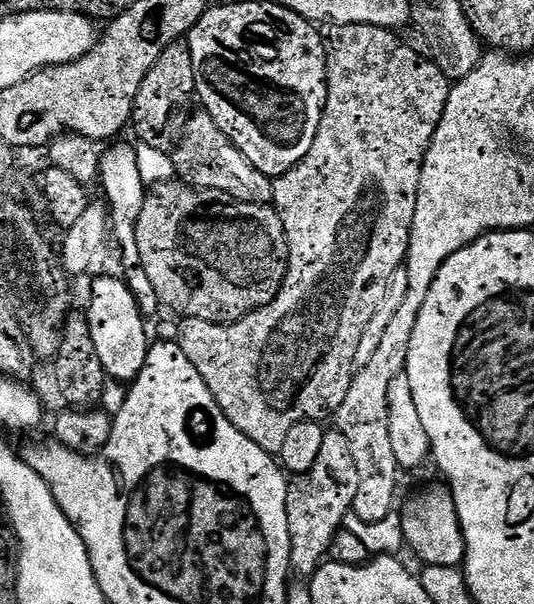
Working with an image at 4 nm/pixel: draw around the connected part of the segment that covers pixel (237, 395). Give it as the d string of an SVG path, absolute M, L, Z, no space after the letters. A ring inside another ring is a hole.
M332 23L326 28L327 44L327 104L321 117L321 125L317 129L317 137L313 137L313 145L309 153L289 173L278 176L274 180L275 198L273 206L281 217L281 225L287 234L287 276L283 278L283 287L261 309L249 313L236 323L210 323L200 319L183 319L177 327L179 347L193 361L193 369L201 373L205 385L209 385L209 393L217 401L217 405L225 413L225 417L249 437L249 441L257 441L261 449L270 455L278 456L281 445L285 445L285 437L295 423L326 420L332 413L339 410L351 388L351 380L357 370L355 358L357 345L361 345L361 333L365 333L369 321L373 321L373 313L385 301L385 293L389 289L391 279L404 266L409 249L409 237L413 229L413 213L417 209L417 193L421 185L421 169L423 158L433 141L433 133L437 133L437 125L445 113L445 105L449 101L449 93L453 86L452 80L441 73L441 69L429 57L418 56L409 49L394 30L385 27L374 27L364 23Z

